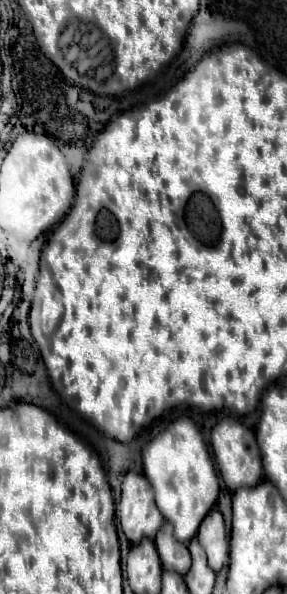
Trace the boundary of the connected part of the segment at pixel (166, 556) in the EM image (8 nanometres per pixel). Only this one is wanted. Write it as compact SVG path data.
M165 522L161 528L159 528L159 534L155 538L155 546L157 546L157 552L159 552L159 558L161 558L161 564L163 564L163 570L171 570L171 572L177 572L179 576L185 576L189 566L191 566L191 556L189 556L189 548L187 544L179 542L175 536L173 536L173 530L171 530L171 524Z

